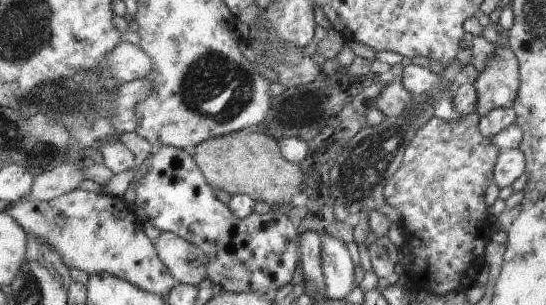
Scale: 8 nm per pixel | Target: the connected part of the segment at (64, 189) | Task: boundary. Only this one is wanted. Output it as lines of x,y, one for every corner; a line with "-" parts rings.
65,161
60,165
53,167
51,170
34,176
34,183
31,185
30,193
27,197
22,197
19,201
24,201
25,199
50,201
62,194
79,189
79,185
84,179
83,171
77,166
77,164
74,165
69,161

